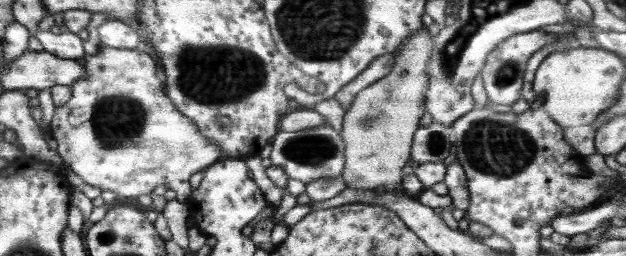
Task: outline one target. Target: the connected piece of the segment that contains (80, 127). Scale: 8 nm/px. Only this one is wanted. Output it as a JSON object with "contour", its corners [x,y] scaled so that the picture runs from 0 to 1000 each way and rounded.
{"contour":[[[163,180],[157,211],[147,219],[142,215],[136,227],[136,250],[139,277],[142,277],[142,301],[139,301],[139,309],[129,309],[126,324],[120,324],[120,332],[115,336],[118,359],[117,387],[113,387],[107,410],[91,422],[89,453],[83,473],[80,516],[80,531],[86,535],[86,543],[93,551],[93,590],[117,691],[120,699],[131,695],[142,723],[161,730],[166,742],[185,746],[192,773],[235,762],[244,754],[254,723],[264,723],[270,738],[278,742],[289,785],[302,789],[310,750],[308,723],[305,723],[305,691],[308,691],[315,668],[326,672],[329,656],[342,648],[343,633],[347,633],[348,617],[355,605],[355,582],[329,535],[329,527],[321,512],[321,500],[313,488],[310,465],[296,449],[280,410],[278,391],[273,387],[270,363],[267,359],[265,324],[257,320],[254,270],[251,270],[251,246],[248,246],[248,230],[238,215],[238,199],[235,199],[230,184],[206,191]]]}

